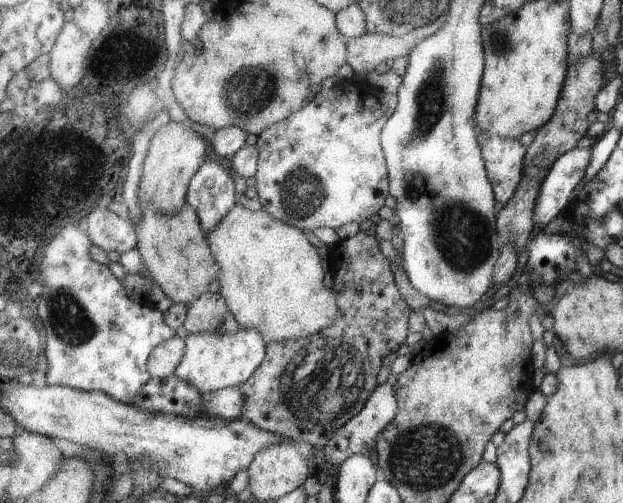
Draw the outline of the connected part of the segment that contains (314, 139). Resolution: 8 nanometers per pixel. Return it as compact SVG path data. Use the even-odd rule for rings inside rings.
M354 74L333 87L321 89L317 98L305 108L275 123L257 137L259 163L254 177L257 199L277 220L307 233L321 227L337 230L347 222L357 222L360 225L371 218L376 219L377 212L392 203L382 132L395 114L399 98L395 94L383 93L368 79L359 76Z

